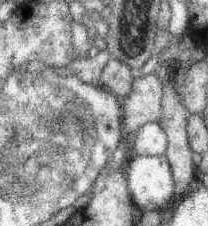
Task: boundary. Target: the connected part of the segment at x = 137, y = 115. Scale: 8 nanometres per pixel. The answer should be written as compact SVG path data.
M154 74L134 76L130 92L120 100L122 104L122 136L132 134L146 122L160 118L162 82Z

